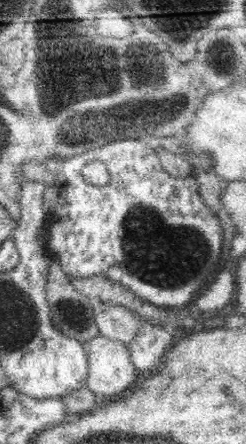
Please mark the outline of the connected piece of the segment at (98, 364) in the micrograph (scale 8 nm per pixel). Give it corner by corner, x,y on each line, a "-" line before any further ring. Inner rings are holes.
100,334
84,343
84,348
89,372
87,389
96,399
103,401
124,395
141,377
126,343

